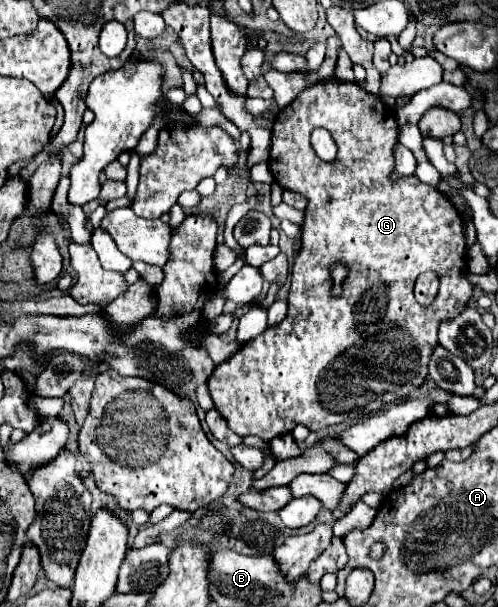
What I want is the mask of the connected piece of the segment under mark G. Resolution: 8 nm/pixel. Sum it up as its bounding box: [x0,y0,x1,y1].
[207,78,473,442]

